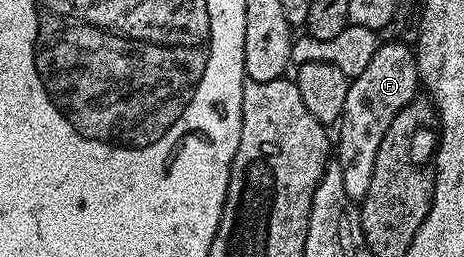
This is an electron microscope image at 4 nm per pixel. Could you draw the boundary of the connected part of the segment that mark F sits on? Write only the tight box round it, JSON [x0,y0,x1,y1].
[337,41,420,201]

